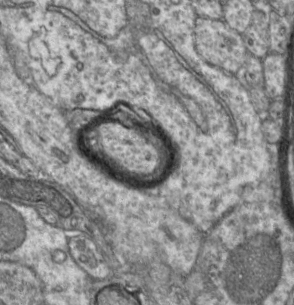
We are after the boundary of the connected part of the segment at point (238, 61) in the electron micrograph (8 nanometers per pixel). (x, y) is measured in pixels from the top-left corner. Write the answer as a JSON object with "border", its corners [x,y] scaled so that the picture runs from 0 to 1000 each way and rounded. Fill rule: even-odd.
{"border":[[[670,56],[663,157],[690,197],[799,246],[833,210],[844,167],[823,111],[782,95],[759,66]]]}

